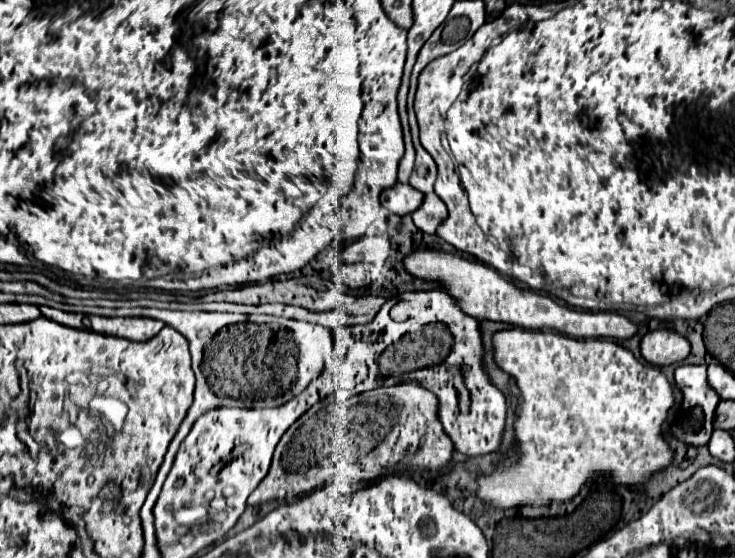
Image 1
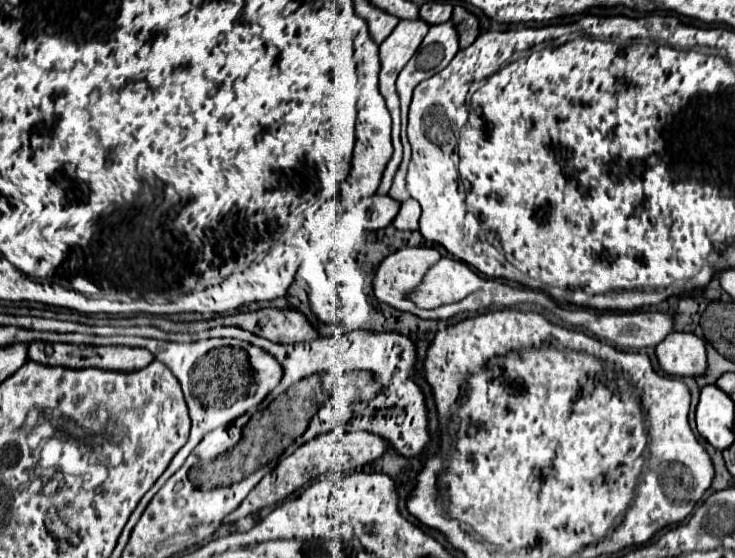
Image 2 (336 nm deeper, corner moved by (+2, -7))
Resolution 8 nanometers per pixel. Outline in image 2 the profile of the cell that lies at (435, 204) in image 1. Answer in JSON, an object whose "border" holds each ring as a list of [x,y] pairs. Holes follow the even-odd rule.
{"border":[[[409,198],[401,204],[401,210],[393,220],[393,226],[397,230],[419,230],[419,218],[421,218],[421,206],[417,200]]]}

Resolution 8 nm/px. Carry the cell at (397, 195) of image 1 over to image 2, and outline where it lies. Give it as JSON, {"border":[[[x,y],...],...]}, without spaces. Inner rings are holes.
{"border":[[[375,194],[375,196],[363,200],[363,208],[367,212],[365,228],[379,230],[379,228],[389,226],[395,220],[395,216],[399,214],[401,204],[397,200],[393,200],[391,196],[379,196],[379,194]]]}

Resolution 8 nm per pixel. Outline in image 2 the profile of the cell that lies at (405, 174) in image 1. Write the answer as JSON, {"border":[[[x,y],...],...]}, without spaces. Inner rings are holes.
{"border":[[[401,20],[395,30],[389,34],[389,38],[381,44],[379,48],[379,56],[381,56],[381,72],[379,72],[379,90],[387,102],[387,108],[389,108],[389,114],[393,118],[393,156],[385,168],[385,174],[383,174],[383,180],[381,180],[381,186],[379,186],[379,194],[387,194],[389,188],[391,188],[391,182],[393,182],[393,176],[401,164],[401,156],[403,156],[403,146],[401,146],[401,138],[399,138],[399,96],[395,92],[395,80],[399,76],[399,72],[403,70],[403,66],[409,62],[409,58],[417,52],[419,44],[423,42],[425,34],[429,32],[429,24],[425,20]]]}

